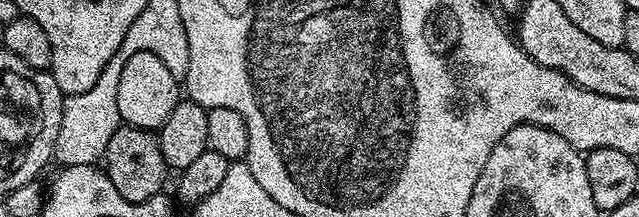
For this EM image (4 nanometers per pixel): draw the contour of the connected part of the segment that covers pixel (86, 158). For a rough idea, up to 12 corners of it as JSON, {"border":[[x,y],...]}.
{"border":[[129,26],[93,90],[63,102],[63,166],[98,165],[121,127],[117,84],[138,51],[189,74],[189,38]]}

